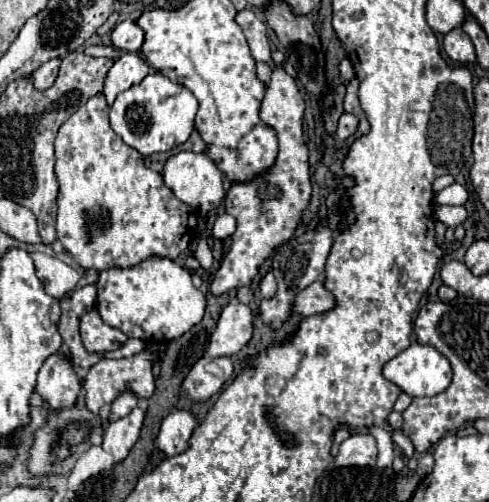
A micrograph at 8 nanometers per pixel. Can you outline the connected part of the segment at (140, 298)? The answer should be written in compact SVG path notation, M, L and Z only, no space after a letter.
M151 257L129 269L99 275L97 311L105 323L143 341L171 341L195 327L205 313L205 295L193 287L189 271L165 257Z

